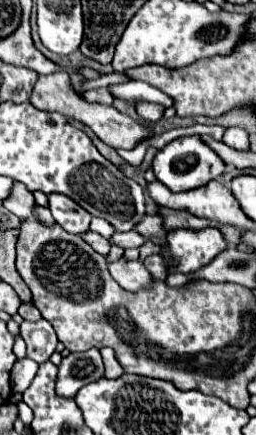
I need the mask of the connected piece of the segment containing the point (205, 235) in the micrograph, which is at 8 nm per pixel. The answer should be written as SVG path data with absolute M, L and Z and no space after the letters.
M217 228L203 230L169 230L165 244L161 246L161 256L171 262L167 274L183 272L191 274L207 266L219 252L227 248L227 240Z

